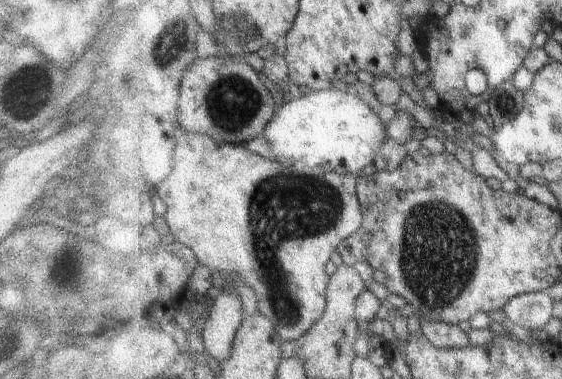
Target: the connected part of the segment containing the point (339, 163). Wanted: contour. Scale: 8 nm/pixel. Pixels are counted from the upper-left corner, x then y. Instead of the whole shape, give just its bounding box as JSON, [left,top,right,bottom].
[264,89,389,175]

